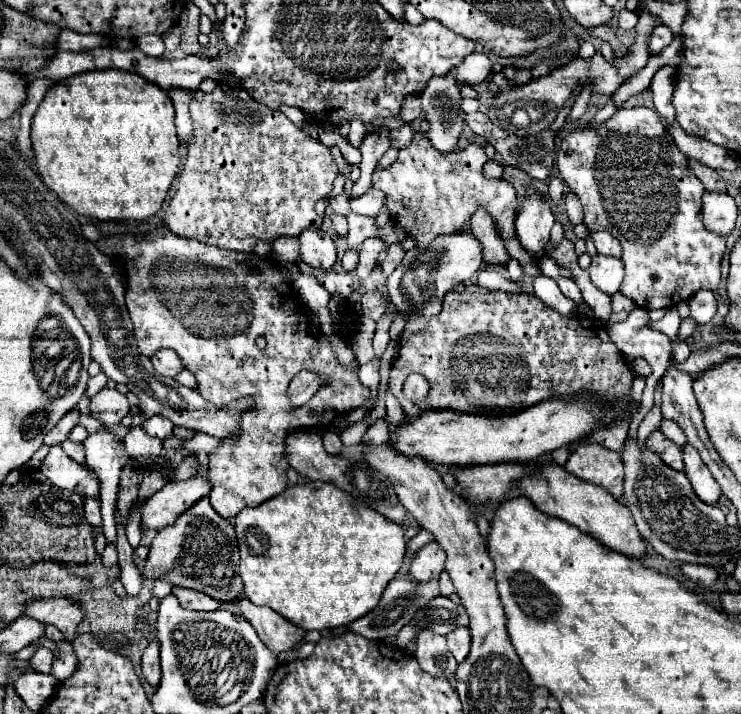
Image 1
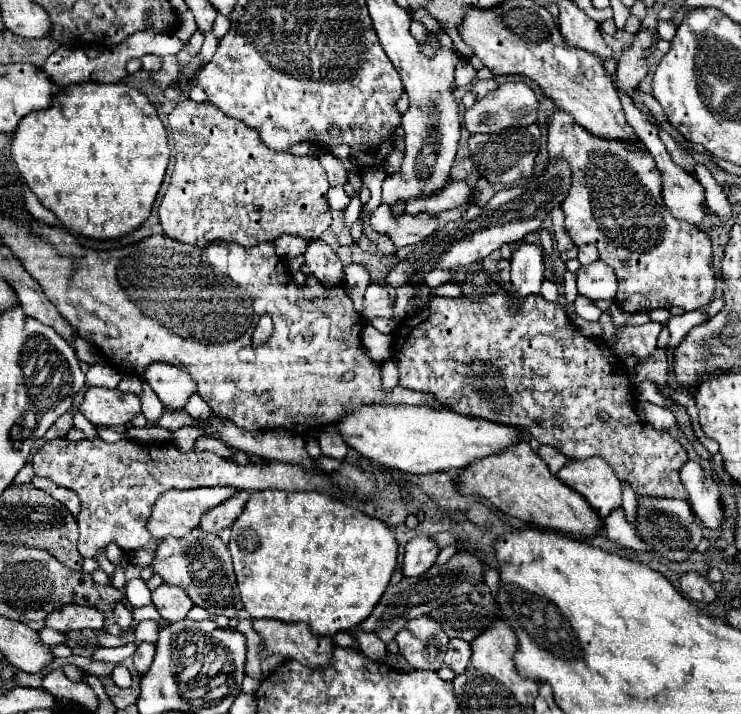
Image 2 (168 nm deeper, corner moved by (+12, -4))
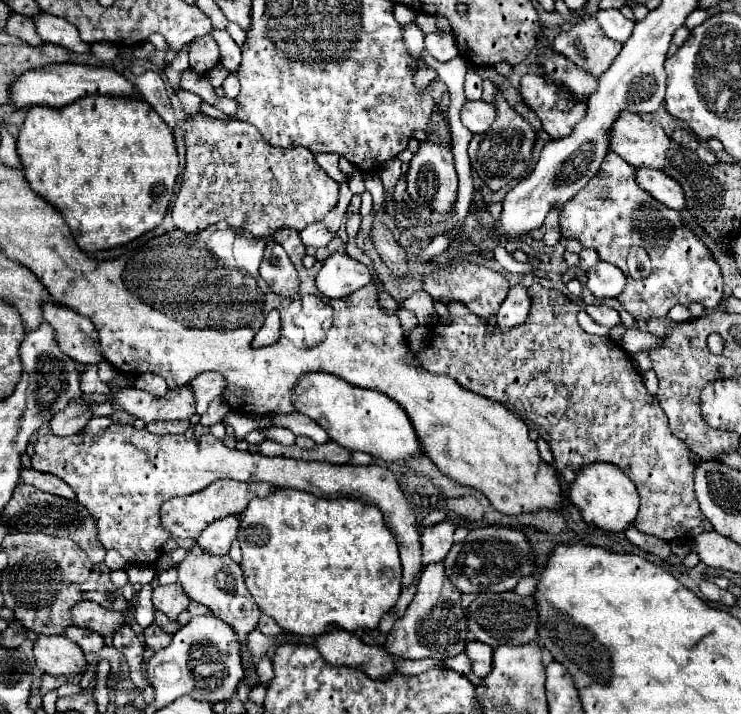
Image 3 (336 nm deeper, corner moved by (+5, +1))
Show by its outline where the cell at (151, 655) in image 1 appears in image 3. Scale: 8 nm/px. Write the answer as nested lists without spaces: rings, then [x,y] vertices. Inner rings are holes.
[[[151,624],[149,628],[145,628],[145,642],[147,648],[153,648],[157,652],[161,648],[167,648],[167,644],[171,642],[171,634],[167,634],[161,626]]]

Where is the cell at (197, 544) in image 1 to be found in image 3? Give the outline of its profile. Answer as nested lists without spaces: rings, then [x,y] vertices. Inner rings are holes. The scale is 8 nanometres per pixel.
[[[193,546],[191,550],[187,550],[187,558],[179,564],[177,572],[179,572],[179,584],[183,586],[183,590],[187,592],[187,596],[191,600],[207,606],[209,610],[213,610],[213,614],[217,618],[231,624],[231,628],[235,630],[237,640],[241,644],[241,662],[243,662],[243,670],[245,670],[245,684],[249,688],[259,684],[259,676],[257,676],[257,670],[253,668],[253,658],[247,648],[247,636],[249,636],[249,632],[253,632],[257,628],[261,610],[253,602],[253,596],[249,594],[249,590],[243,582],[243,572],[241,572],[239,564],[235,564],[229,556],[207,556],[207,552],[199,552],[199,546]]]

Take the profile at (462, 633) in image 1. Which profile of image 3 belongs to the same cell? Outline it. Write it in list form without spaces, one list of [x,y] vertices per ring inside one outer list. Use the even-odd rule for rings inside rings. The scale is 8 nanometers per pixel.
[[[469,642],[467,648],[465,648],[467,656],[471,658],[471,664],[473,664],[473,672],[479,676],[479,678],[485,678],[487,672],[491,672],[491,664],[493,664],[493,648],[483,644],[483,642]]]

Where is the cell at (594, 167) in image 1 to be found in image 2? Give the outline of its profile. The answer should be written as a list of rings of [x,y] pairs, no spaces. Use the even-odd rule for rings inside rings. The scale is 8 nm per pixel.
[[[560,111],[548,117],[548,155],[550,159],[564,159],[570,165],[570,191],[562,203],[566,215],[566,231],[574,245],[592,243],[600,249],[600,259],[606,261],[618,277],[616,305],[626,313],[652,311],[658,307],[670,309],[674,305],[694,311],[712,301],[714,293],[714,267],[712,267],[712,243],[708,235],[676,217],[668,211],[662,199],[662,173],[658,171],[652,155],[642,141],[604,139],[582,125],[572,115]]]

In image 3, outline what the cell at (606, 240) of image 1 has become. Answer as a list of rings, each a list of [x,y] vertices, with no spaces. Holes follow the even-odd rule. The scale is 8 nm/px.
[[[581,250],[579,252],[579,268],[583,270],[583,272],[587,272],[591,266],[595,266],[599,262],[599,256],[597,256],[597,252],[595,250]]]

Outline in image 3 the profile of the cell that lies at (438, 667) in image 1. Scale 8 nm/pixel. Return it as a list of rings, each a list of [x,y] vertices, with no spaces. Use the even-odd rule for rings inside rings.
[[[431,562],[423,568],[413,602],[403,618],[399,618],[385,640],[385,650],[403,660],[419,658],[453,658],[465,650],[469,628],[461,608],[461,590],[445,576],[443,562]]]

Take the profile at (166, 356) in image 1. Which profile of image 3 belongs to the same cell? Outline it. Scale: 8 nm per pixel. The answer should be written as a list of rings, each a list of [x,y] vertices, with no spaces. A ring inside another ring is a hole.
[[[203,372],[195,380],[191,380],[189,386],[193,388],[193,394],[197,400],[197,414],[201,416],[207,410],[209,402],[223,394],[227,382],[219,372]]]

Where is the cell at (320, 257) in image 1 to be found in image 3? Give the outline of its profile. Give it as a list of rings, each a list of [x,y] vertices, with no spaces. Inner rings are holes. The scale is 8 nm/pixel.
[[[333,254],[323,262],[323,268],[315,276],[315,286],[323,296],[343,298],[365,284],[373,282],[371,270],[349,258],[347,254]]]

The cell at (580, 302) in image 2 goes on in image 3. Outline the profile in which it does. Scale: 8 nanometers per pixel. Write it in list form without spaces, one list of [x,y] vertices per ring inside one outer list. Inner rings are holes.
[[[593,304],[593,306],[585,306],[585,312],[601,326],[607,326],[607,328],[615,328],[621,324],[621,318],[619,318],[619,312],[605,306],[605,304]]]

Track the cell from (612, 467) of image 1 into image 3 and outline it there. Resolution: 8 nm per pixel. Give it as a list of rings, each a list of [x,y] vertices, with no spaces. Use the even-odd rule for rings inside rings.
[[[591,464],[591,466],[585,466],[577,480],[573,482],[571,490],[569,490],[569,500],[579,508],[583,520],[587,524],[593,524],[601,530],[607,530],[607,532],[625,532],[625,528],[629,524],[633,524],[635,516],[637,516],[637,510],[639,510],[639,494],[635,492],[635,484],[631,484],[631,480],[619,470],[615,468],[613,464]]]

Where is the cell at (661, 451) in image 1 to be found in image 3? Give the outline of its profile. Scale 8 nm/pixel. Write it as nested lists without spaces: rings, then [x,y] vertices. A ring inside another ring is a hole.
[[[539,282],[528,287],[529,297],[532,299],[533,308],[531,308],[531,314],[527,318],[527,322],[523,322],[521,326],[515,326],[511,328],[511,332],[499,332],[499,328],[495,328],[495,334],[493,336],[485,336],[485,322],[483,320],[475,320],[475,316],[471,316],[471,312],[467,312],[467,308],[463,308],[463,304],[449,304],[449,314],[451,314],[451,324],[449,326],[443,326],[443,324],[437,324],[437,326],[431,326],[431,346],[427,350],[421,350],[417,354],[417,360],[419,364],[423,364],[423,368],[427,368],[429,372],[433,374],[447,374],[451,378],[455,378],[461,386],[469,388],[471,392],[475,394],[481,394],[485,398],[491,398],[499,404],[503,404],[507,410],[511,410],[513,414],[517,414],[525,424],[527,428],[535,428],[547,436],[541,436],[547,440],[551,452],[553,452],[553,462],[555,462],[555,472],[557,476],[561,478],[563,482],[563,490],[567,492],[577,476],[577,472],[587,466],[587,464],[593,464],[593,462],[609,462],[609,464],[615,464],[617,468],[621,468],[629,478],[631,482],[637,486],[637,492],[641,496],[641,508],[639,508],[639,514],[635,518],[635,528],[643,534],[651,534],[655,538],[661,538],[661,540],[683,540],[683,542],[691,542],[693,538],[697,538],[699,534],[703,532],[709,532],[711,530],[711,524],[707,522],[707,518],[703,516],[703,512],[699,510],[699,504],[697,504],[697,498],[695,498],[695,490],[693,490],[693,474],[695,474],[695,466],[697,466],[697,460],[695,456],[691,456],[691,450],[687,448],[687,444],[683,444],[683,440],[679,440],[677,436],[671,434],[669,430],[669,424],[667,424],[667,416],[665,412],[661,410],[659,402],[655,396],[651,396],[643,384],[643,378],[639,376],[639,372],[635,370],[635,366],[631,364],[631,358],[625,354],[625,350],[615,344],[611,338],[603,338],[603,336],[593,336],[593,334],[587,334],[579,322],[577,322],[577,312],[579,312],[579,304],[571,298],[567,298],[563,292],[559,290],[549,290],[549,288],[543,288]]]

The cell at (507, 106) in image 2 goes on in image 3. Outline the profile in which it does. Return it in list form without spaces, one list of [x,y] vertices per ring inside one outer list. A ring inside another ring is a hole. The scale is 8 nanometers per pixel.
[[[483,100],[467,102],[461,108],[461,122],[473,134],[481,134],[495,122],[495,106],[487,104]]]

